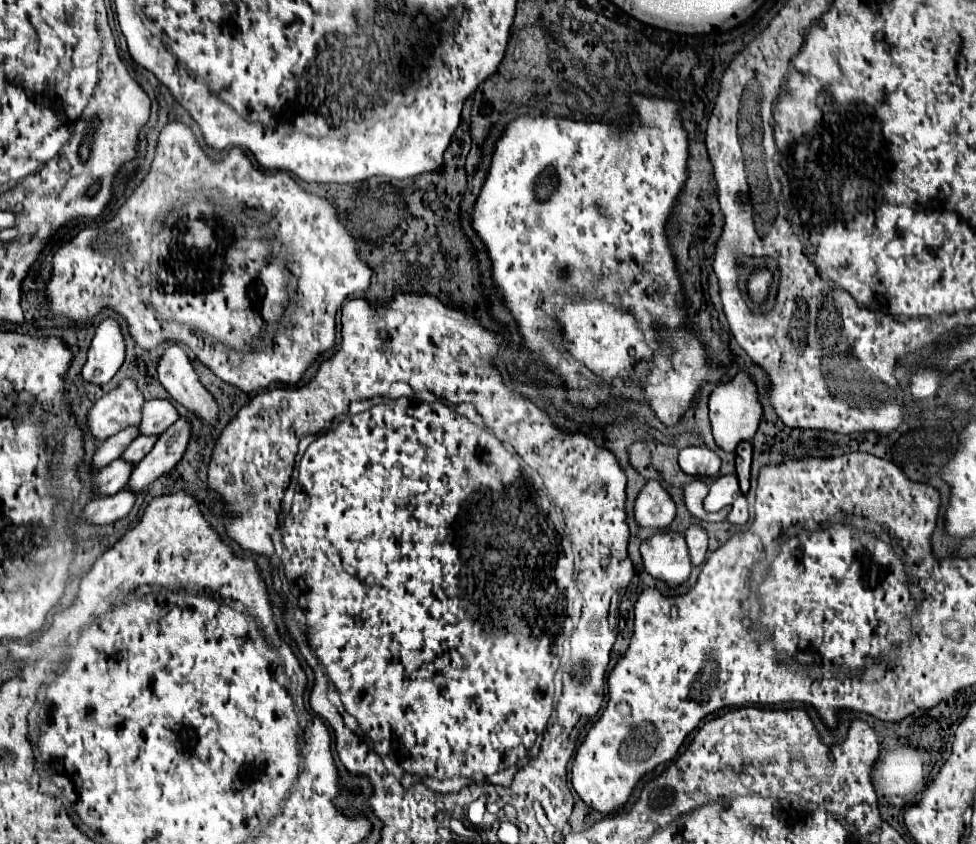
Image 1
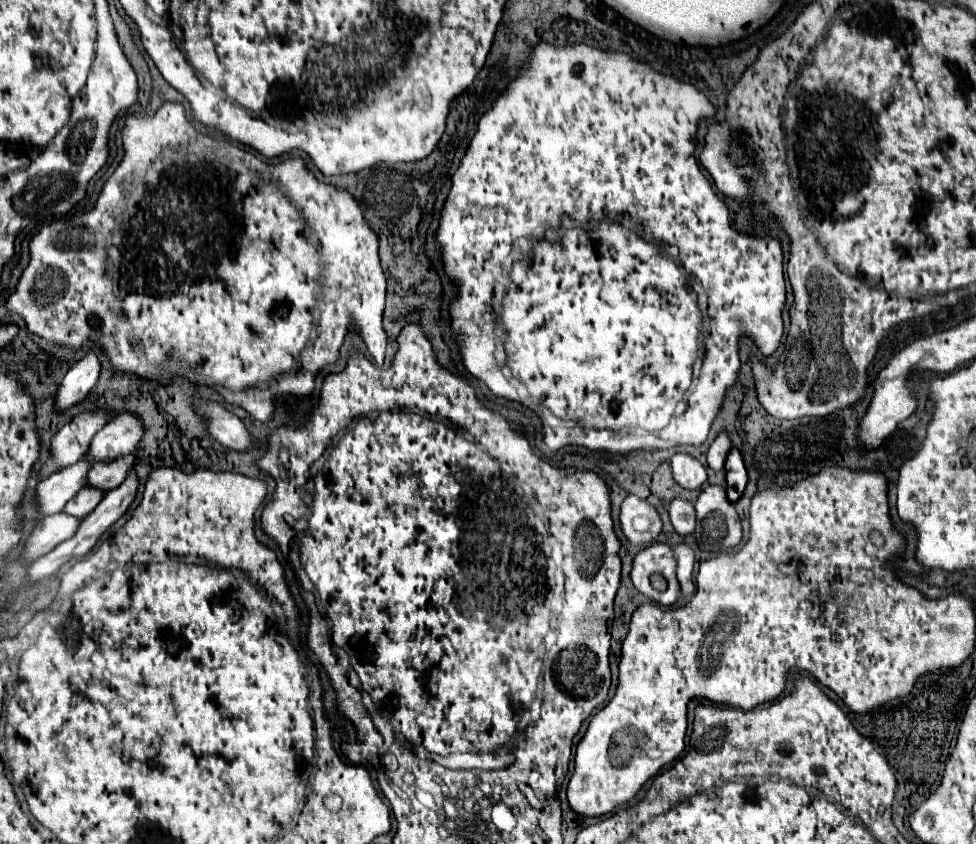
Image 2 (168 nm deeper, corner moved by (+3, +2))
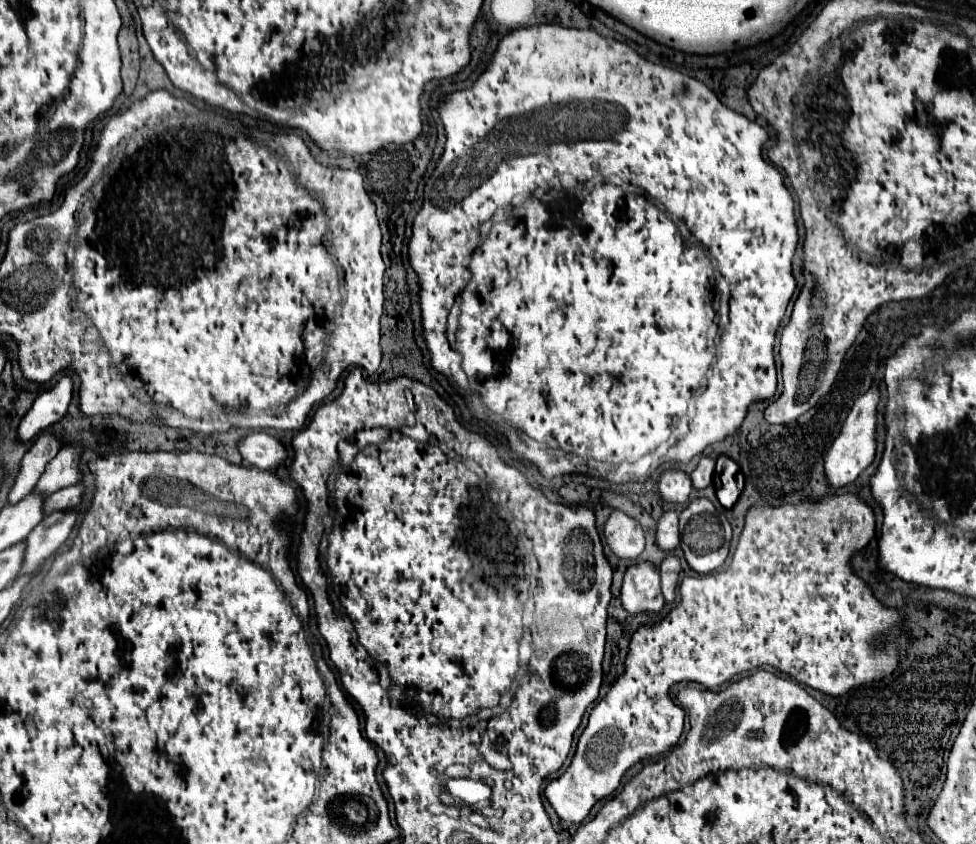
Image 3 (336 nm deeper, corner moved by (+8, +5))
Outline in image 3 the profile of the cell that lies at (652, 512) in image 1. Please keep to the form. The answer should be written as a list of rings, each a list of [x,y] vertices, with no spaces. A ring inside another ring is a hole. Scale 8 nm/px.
[[[612,511],[606,525],[604,537],[612,553],[620,559],[634,561],[644,551],[644,531],[638,521],[622,511]]]

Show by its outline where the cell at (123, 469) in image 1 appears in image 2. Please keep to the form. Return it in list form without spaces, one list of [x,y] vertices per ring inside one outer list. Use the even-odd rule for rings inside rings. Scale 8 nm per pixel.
[[[83,486],[81,492],[77,492],[69,502],[67,506],[63,508],[67,514],[71,516],[79,516],[79,518],[85,518],[103,498],[105,492],[101,492],[99,488],[95,486]]]

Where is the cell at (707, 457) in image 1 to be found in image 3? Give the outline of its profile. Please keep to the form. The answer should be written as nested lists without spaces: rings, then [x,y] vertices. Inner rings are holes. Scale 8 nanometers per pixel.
[[[666,471],[658,481],[658,497],[666,503],[686,503],[690,491],[690,477],[682,471]]]

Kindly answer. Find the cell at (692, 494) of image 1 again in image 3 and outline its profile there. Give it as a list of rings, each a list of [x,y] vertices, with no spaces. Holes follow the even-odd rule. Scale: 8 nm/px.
[[[666,511],[656,527],[656,545],[660,551],[670,553],[680,545],[680,533],[678,533],[678,513]]]

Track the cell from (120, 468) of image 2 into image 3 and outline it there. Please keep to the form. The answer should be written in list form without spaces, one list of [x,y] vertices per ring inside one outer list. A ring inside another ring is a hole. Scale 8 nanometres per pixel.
[[[72,485],[68,489],[62,489],[62,491],[54,493],[54,497],[48,497],[44,501],[44,517],[48,517],[54,511],[66,511],[66,509],[76,507],[80,503],[82,493],[84,493],[82,485]]]

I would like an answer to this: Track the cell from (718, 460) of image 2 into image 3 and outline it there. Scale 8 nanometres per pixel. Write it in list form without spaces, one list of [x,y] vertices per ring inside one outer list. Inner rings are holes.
[[[702,457],[700,463],[698,463],[698,467],[690,475],[692,487],[694,489],[706,489],[708,485],[712,485],[712,473],[714,473],[714,459]]]

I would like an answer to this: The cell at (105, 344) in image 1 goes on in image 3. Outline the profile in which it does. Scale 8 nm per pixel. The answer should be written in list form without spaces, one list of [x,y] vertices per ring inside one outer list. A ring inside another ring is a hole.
[[[62,377],[52,389],[46,389],[36,397],[34,405],[18,425],[16,439],[24,443],[36,439],[38,433],[42,433],[44,429],[62,419],[70,405],[70,399],[72,399],[72,379]]]

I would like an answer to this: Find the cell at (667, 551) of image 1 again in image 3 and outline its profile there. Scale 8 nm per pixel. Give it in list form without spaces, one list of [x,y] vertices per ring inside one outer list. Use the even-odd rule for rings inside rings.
[[[650,563],[634,565],[626,571],[622,583],[622,607],[630,615],[638,613],[660,613],[664,607],[664,597],[660,591],[658,569]]]

